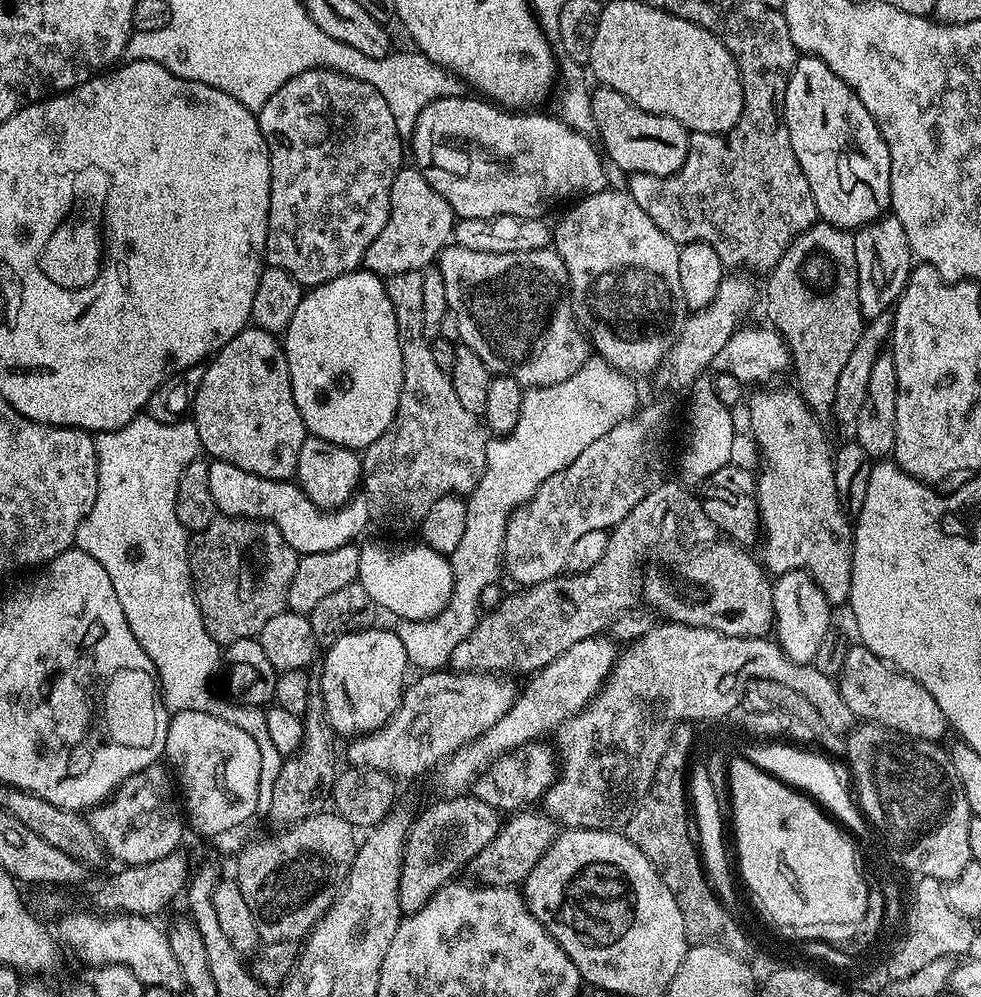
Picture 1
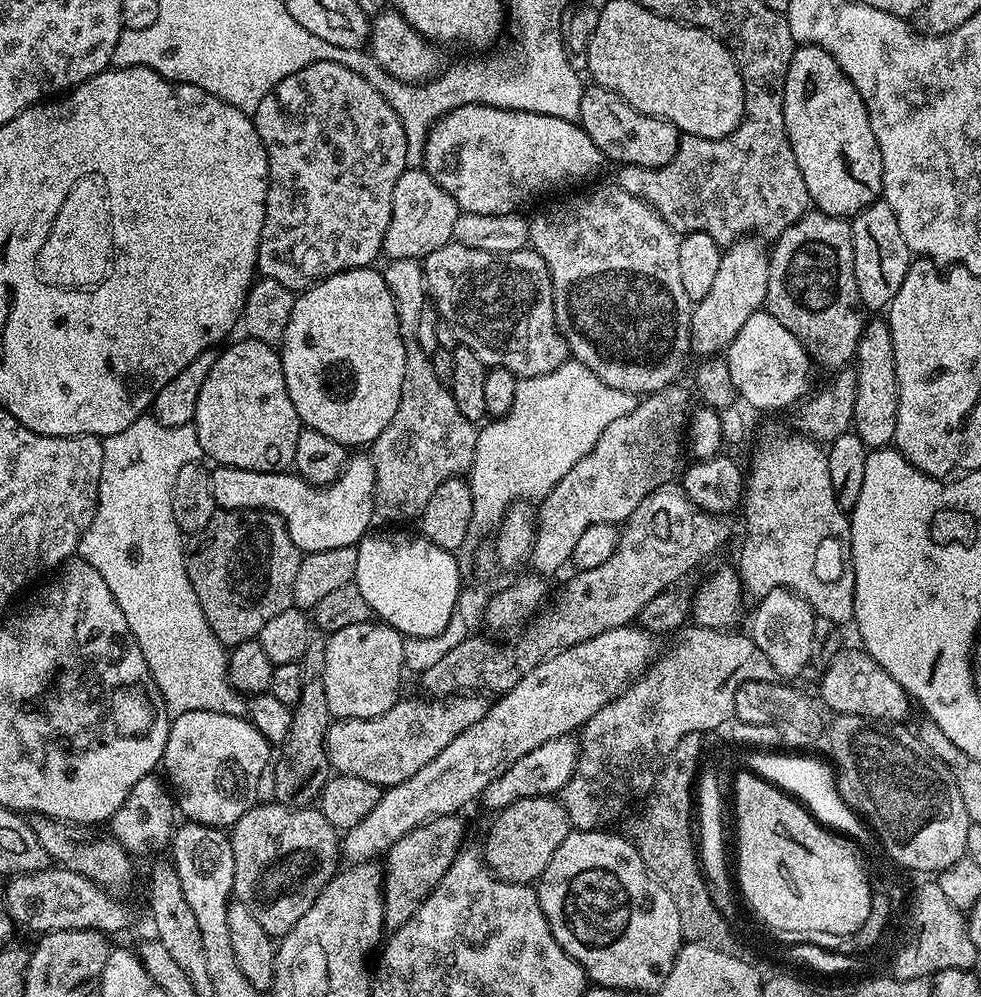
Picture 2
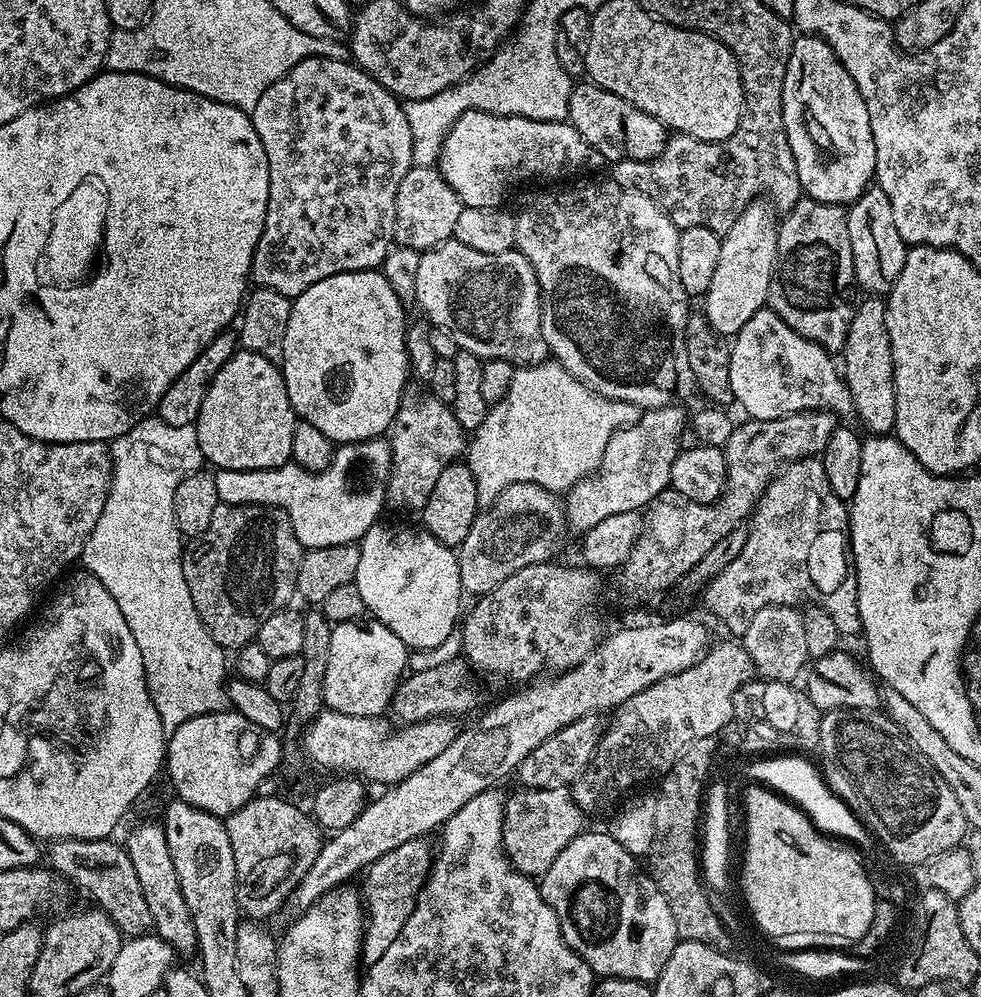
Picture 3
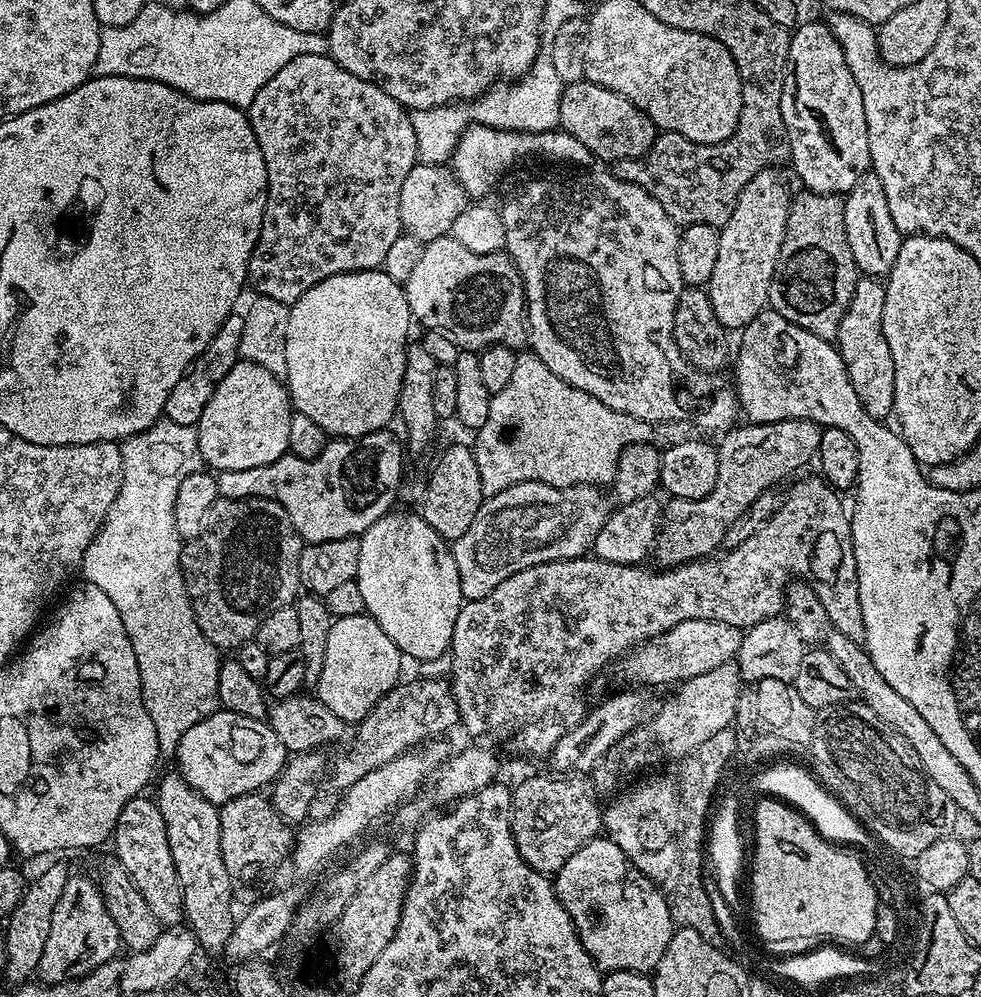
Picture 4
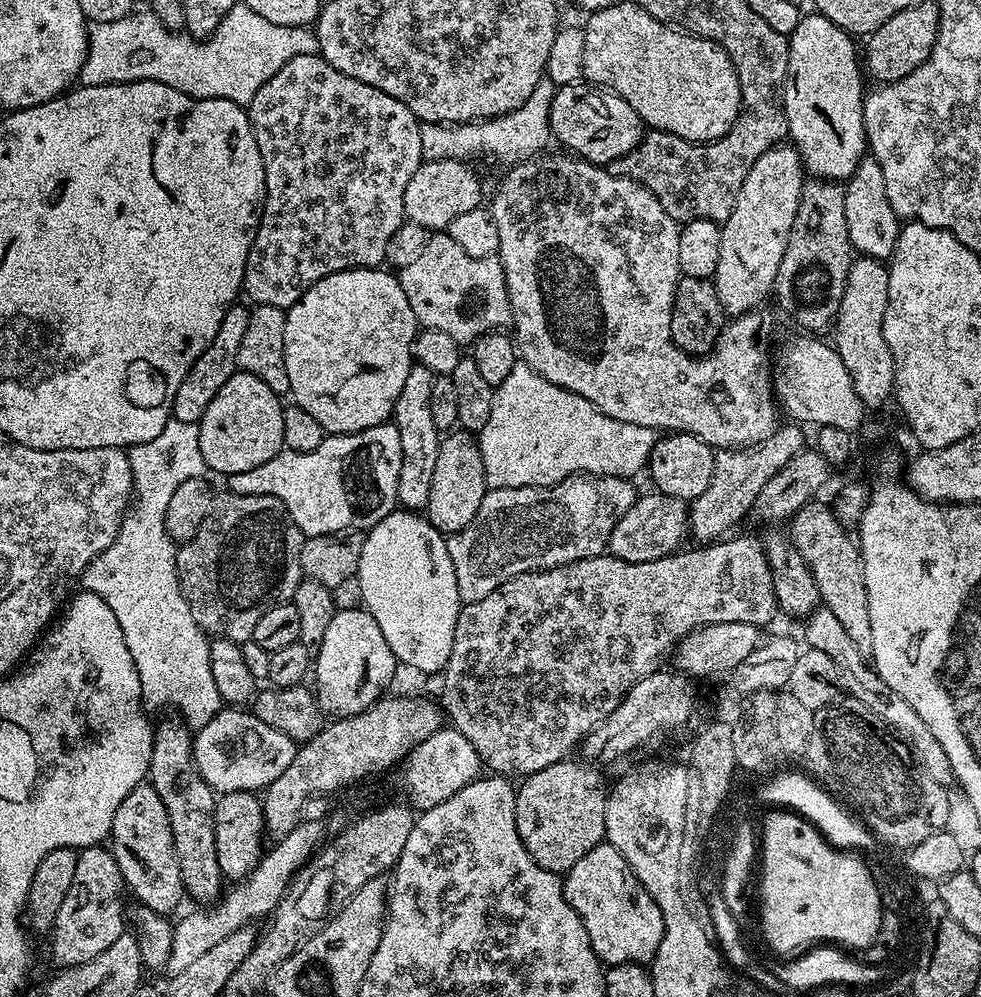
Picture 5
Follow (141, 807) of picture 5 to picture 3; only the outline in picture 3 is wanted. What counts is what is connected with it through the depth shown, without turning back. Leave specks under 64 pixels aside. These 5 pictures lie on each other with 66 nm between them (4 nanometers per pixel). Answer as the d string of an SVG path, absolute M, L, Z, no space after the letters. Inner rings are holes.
M163 823L140 824L126 839L126 847L130 854L130 862L134 862L134 871L138 873L138 882L142 885L142 895L146 898L146 906L150 906L152 928L155 935L160 936L170 945L173 953L197 951L194 918L190 918L190 906L186 906L186 898L182 894L182 886L178 886L178 870L174 870L174 858L170 858L170 846L166 846L166 834Z

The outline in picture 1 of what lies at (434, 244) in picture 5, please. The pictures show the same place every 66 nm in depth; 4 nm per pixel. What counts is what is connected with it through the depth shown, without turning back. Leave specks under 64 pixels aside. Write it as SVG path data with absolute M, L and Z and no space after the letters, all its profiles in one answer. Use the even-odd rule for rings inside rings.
M449 246L440 253L438 267L446 286L448 311L458 320L459 343L465 344L497 376L512 376L525 389L566 382L590 359L590 345L577 321L570 315L566 299L568 271L562 258L551 247L490 254Z

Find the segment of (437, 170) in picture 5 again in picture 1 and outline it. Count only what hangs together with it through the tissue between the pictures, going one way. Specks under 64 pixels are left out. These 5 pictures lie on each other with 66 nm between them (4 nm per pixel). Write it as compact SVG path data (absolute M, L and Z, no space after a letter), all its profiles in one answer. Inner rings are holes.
M401 167L390 190L388 221L386 226L382 226L382 234L370 242L363 267L381 278L407 272L424 272L449 247L453 227L454 213L446 198L442 198L442 194L438 194L438 190L426 182L419 168Z

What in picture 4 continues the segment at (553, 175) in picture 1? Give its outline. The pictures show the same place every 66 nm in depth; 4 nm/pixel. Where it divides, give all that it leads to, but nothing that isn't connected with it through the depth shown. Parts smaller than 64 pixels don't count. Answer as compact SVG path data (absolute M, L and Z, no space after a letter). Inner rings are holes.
M474 124L467 128L452 151L450 167L466 194L476 202L483 201L496 188L496 183L527 156L541 156L544 160L565 160L568 164L584 164L590 160L590 153L578 138L568 132L511 132L501 128L491 128L485 124Z

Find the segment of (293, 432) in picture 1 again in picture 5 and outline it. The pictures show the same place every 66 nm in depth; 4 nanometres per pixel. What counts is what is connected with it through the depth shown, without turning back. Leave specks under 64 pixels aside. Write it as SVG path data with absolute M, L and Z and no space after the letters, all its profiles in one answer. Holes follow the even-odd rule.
M237 370L214 394L214 402L206 406L206 414L200 419L200 445L202 446L202 458L209 469L221 472L224 478L234 474L242 474L242 470L254 470L254 466L262 466L262 462L270 462L284 448L282 438L282 414L285 405L280 404L281 397L262 378L254 378L254 374Z

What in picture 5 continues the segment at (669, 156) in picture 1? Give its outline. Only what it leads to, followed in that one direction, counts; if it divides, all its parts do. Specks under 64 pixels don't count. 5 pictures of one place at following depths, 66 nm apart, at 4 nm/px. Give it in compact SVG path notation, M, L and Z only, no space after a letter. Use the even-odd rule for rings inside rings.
M591 82L557 87L550 106L550 126L555 143L565 144L569 153L601 166L630 154L646 135L645 122L630 102Z

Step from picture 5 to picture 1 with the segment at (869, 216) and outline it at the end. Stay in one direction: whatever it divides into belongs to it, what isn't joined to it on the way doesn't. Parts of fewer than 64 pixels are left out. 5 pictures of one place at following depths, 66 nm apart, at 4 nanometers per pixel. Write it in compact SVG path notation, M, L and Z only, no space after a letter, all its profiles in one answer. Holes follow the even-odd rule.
M891 214L865 224L855 233L856 261L858 262L858 306L865 321L873 320L883 312L889 311L899 300L904 288L908 285L908 276L914 267L914 257L906 230L902 230L902 222Z

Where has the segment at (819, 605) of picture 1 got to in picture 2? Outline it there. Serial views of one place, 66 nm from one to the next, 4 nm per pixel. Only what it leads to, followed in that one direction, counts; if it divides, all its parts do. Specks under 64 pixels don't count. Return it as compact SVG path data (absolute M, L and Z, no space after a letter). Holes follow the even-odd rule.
M775 588L759 597L756 613L752 616L750 635L756 648L770 658L777 677L796 676L808 664L812 656L812 643L816 640L818 617L807 601L789 588Z

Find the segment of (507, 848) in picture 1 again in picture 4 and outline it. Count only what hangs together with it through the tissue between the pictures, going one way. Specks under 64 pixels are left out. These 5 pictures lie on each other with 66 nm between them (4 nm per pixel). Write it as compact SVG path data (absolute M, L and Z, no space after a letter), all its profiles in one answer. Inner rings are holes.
M547 774L548 776L532 776L529 780L524 780L520 785L511 789L512 794L512 834L513 840L517 844L518 854L531 866L535 872L545 874L555 874L559 868L566 866L566 862L570 858L570 854L574 854L578 850L582 850L582 846L586 846L591 840L597 839L602 832L602 804L599 804L597 793L594 791L593 785L589 783L583 775L580 774Z

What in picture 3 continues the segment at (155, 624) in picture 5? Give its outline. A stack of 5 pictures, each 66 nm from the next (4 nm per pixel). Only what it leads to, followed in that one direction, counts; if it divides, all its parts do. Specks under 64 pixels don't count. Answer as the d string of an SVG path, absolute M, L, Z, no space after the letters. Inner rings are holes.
M145 418L139 420L126 434L122 434L116 440L111 441L112 453L112 483L108 485L108 497L106 506L102 506L102 514L98 514L98 522L86 538L86 546L82 550L79 563L84 564L83 571L89 576L98 578L106 590L110 590L110 598L118 602L118 610L122 610L122 618L126 618L126 626L130 626L130 634L134 634L134 642L138 642L138 650L142 654L142 666L146 670L146 686L150 690L150 698L154 702L154 710L158 710L158 718L162 722L165 733L171 734L178 726L182 726L190 718L206 715L208 712L223 712L229 707L228 690L226 687L226 675L224 676L225 649L220 647L214 638L210 638L210 630L200 621L198 610L194 606L194 598L190 598L190 586L186 586L186 578L182 574L182 537L176 519L174 518L174 490L178 490L178 482L186 478L189 472L199 472L205 467L206 461L202 450L198 446L198 434L196 425L170 426L158 418Z

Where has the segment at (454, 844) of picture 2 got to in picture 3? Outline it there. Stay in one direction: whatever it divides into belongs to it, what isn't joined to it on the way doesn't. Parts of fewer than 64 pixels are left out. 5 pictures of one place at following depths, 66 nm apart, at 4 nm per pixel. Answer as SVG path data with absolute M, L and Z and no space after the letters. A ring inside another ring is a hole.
M424 838L402 842L402 846L390 850L390 854L382 854L382 858L378 858L366 869L363 877L364 888L362 887L362 899L366 909L362 949L365 965L378 962L378 958L382 958L382 954L386 954L387 948L394 943L394 938L402 934L402 926L406 926L406 918L410 918L432 870L434 848L428 842Z

